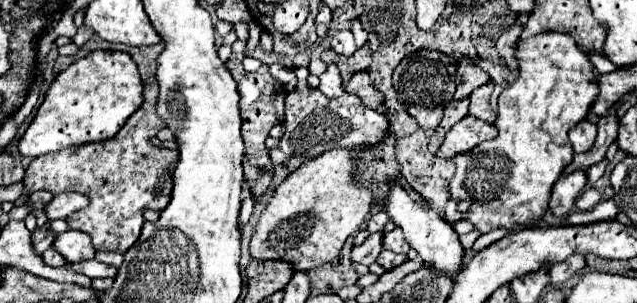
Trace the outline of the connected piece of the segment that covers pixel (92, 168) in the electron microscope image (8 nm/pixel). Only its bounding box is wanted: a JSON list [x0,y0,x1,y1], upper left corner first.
[25,83,177,253]

